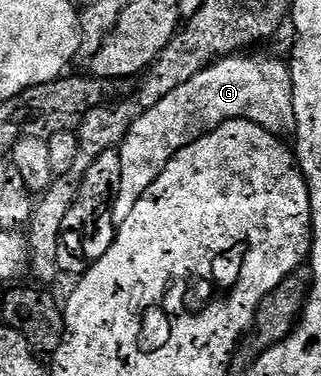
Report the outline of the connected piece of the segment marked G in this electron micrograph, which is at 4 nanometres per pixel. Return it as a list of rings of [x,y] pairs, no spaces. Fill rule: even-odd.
[[[225,57],[216,60],[215,63],[198,72],[186,85],[178,85],[174,93],[166,93],[158,105],[154,105],[126,133],[124,142],[120,144],[120,160],[122,161],[122,173],[120,184],[116,190],[116,200],[112,206],[112,219],[120,224],[130,217],[134,205],[150,189],[150,185],[164,172],[166,165],[177,153],[188,147],[194,141],[198,141],[203,135],[209,135],[214,129],[218,129],[226,121],[231,119],[245,119],[256,123],[262,129],[266,129],[273,136],[284,137],[284,134],[295,132],[296,118],[294,117],[294,101],[292,100],[292,72],[287,62],[279,63],[276,59],[240,59],[244,57]]]

